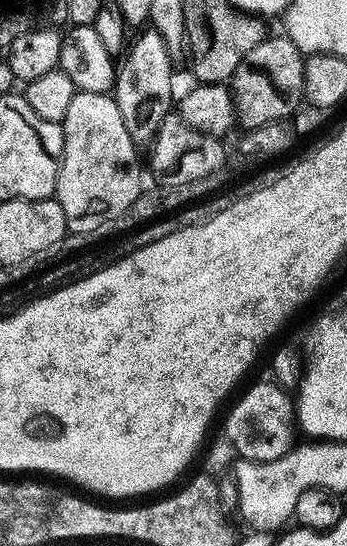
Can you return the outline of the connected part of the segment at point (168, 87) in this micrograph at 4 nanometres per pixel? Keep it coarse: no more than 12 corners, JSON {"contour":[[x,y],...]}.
{"contour":[[153,28],[121,62],[112,89],[136,142],[171,111],[174,68]]}

